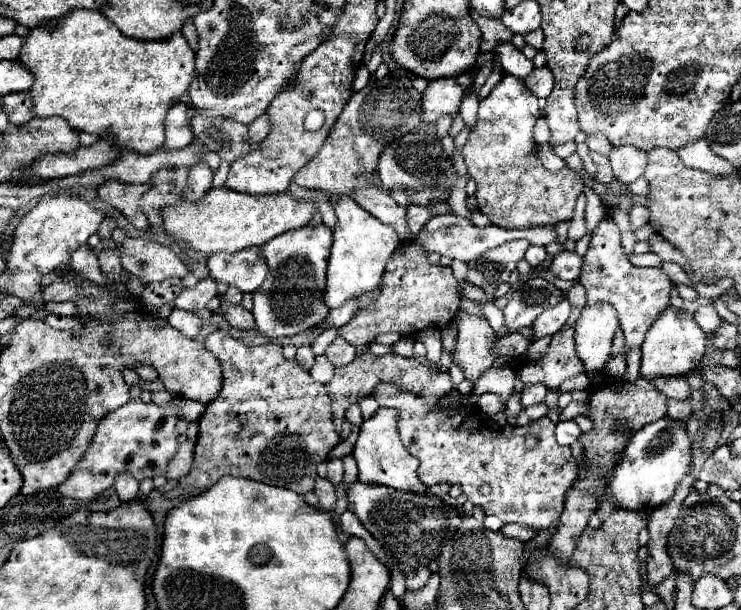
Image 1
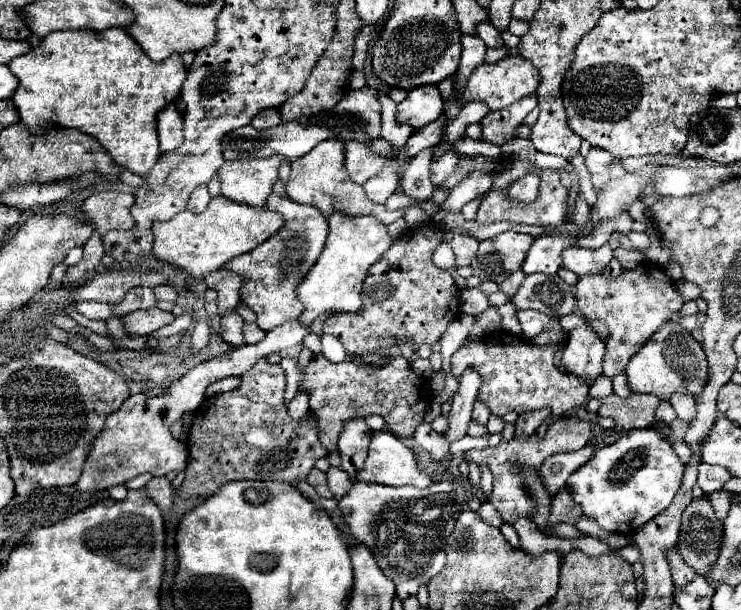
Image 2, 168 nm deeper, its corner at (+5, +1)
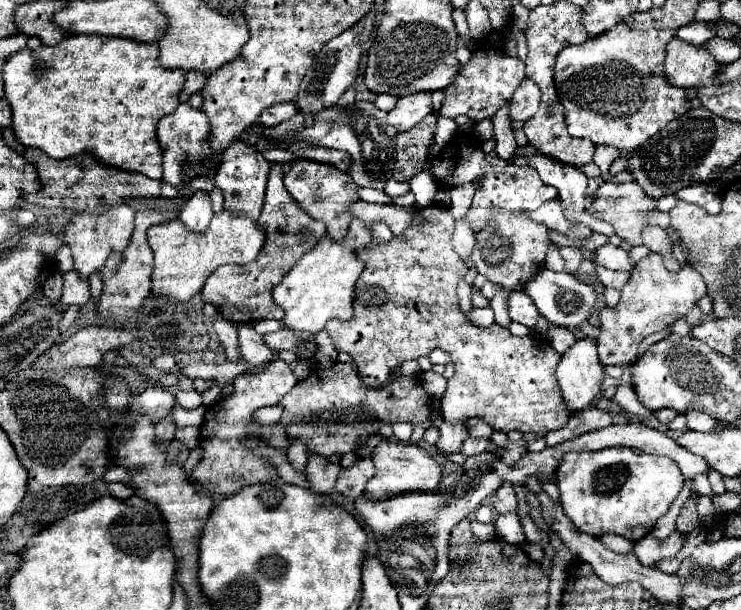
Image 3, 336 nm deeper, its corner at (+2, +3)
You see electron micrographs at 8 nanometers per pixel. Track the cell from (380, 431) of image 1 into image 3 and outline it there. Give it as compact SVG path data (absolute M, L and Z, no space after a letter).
M383 439L375 451L373 451L373 463L375 463L375 477L367 483L365 495L371 501L387 501L395 495L403 493L415 493L415 491L437 491L441 483L441 463L433 459L425 449L413 443L399 443L395 439Z

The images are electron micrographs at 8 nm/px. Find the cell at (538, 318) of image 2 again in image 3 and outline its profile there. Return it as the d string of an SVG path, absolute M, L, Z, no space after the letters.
M513 291L509 297L507 297L507 309L509 309L509 317L511 321L515 323L521 323L525 327L533 327L539 319L539 311L535 309L533 301L527 297L527 293L523 291Z

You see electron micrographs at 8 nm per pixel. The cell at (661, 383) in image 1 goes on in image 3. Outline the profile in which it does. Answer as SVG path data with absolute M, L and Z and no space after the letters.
M687 413L687 427L693 429L693 431L701 431L701 433L715 433L719 427L717 427L717 421L705 413Z

